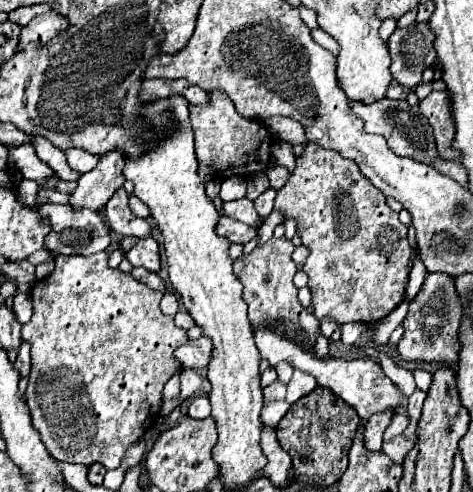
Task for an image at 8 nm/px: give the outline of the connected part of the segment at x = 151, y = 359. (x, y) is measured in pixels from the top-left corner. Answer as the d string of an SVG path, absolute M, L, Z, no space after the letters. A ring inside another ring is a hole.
M96 253L90 257L82 257L82 255L58 255L56 257L56 269L42 281L38 281L32 291L32 301L34 301L34 315L32 319L22 325L22 339L28 341L32 345L32 371L30 371L30 383L26 389L26 403L32 411L32 421L34 427L40 431L42 435L42 443L46 445L46 449L52 453L52 457L56 461L62 463L82 463L82 465L94 465L94 463L102 463L106 469L118 469L126 449L132 447L138 439L144 437L144 433L154 427L154 423L160 417L160 407L162 407L162 389L166 385L166 381L180 371L180 361L174 357L174 351L188 343L188 335L184 329L178 329L174 325L174 317L168 317L160 311L160 299L162 299L162 291L156 291L140 281L136 281L130 273L122 273L118 269L110 269L108 267L108 255Z

